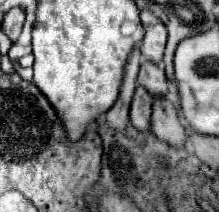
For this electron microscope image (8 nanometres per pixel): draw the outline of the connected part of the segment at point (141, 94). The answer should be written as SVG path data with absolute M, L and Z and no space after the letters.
M137 85L133 101L131 101L131 123L139 129L139 131L149 131L149 117L151 117L151 95L147 93L147 89L143 89L141 85Z

